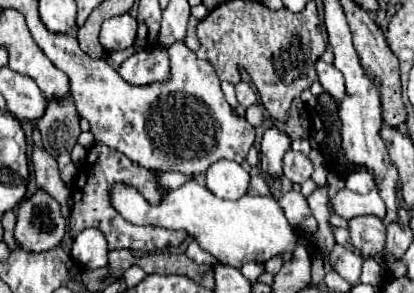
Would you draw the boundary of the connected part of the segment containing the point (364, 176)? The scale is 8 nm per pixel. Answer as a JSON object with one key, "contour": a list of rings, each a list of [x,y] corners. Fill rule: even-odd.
{"contour":[[[365,169],[365,171],[351,173],[345,181],[345,187],[355,193],[369,193],[371,189],[375,189],[375,181],[373,181],[373,175]]]}

